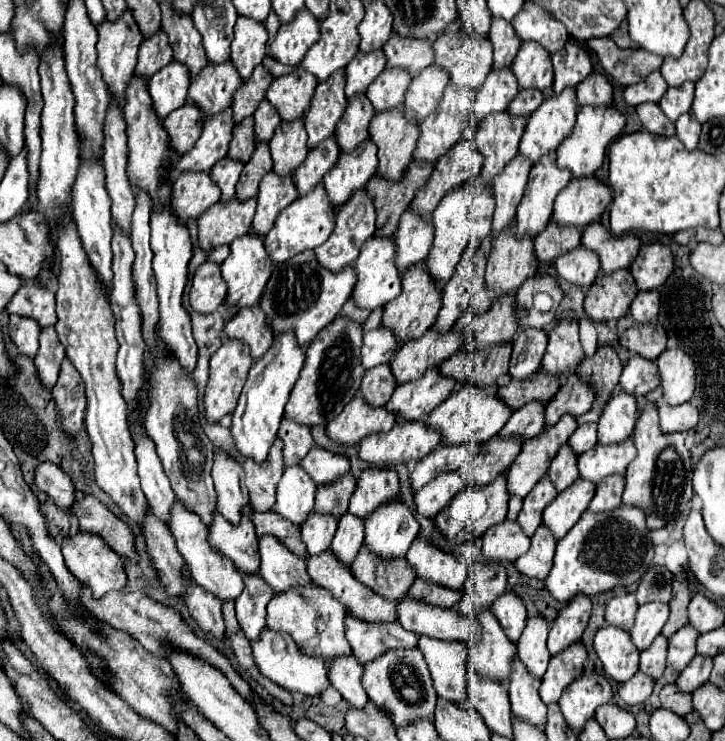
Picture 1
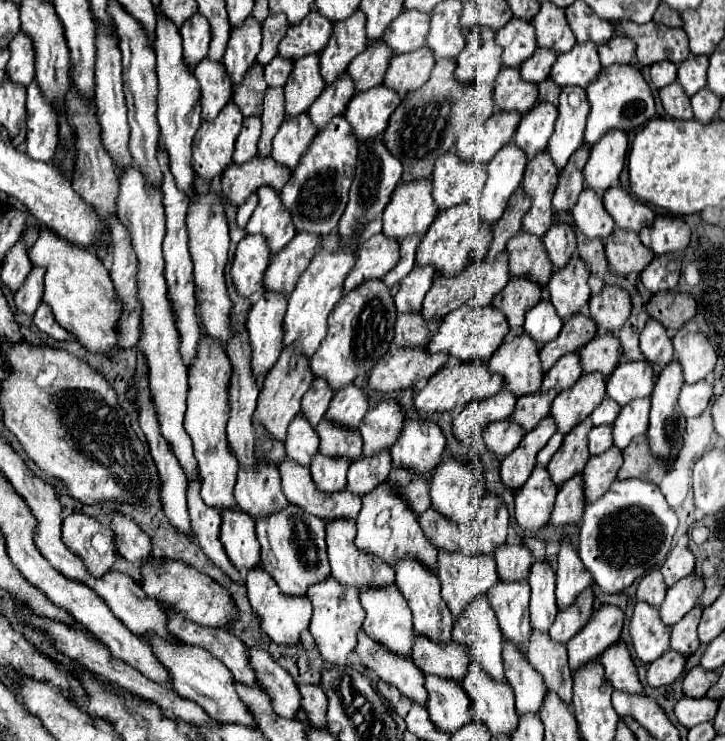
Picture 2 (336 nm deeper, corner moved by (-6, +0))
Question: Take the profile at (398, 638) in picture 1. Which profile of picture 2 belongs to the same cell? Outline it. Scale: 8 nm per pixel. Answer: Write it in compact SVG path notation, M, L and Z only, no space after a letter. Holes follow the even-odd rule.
M333 519L331 523L327 523L327 555L329 555L329 563L331 563L331 573L335 575L335 579L339 579L343 585L357 585L359 589L363 587L383 587L383 585L391 585L395 579L395 571L391 565L387 565L385 561L381 561L379 557L361 551L355 545L355 535L357 535L357 527L353 519Z

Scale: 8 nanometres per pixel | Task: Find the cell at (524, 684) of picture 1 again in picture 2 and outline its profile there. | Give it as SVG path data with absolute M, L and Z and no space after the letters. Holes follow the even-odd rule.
M497 581L487 591L489 603L497 613L503 637L511 639L521 651L527 649L531 635L529 621L529 583L521 581Z

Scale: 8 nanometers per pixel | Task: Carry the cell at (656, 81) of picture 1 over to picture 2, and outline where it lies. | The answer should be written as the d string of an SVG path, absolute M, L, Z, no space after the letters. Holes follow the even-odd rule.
M661 61L661 63L655 63L651 67L651 81L655 83L655 87L665 87L669 83L673 83L677 79L677 67L675 63L671 61Z

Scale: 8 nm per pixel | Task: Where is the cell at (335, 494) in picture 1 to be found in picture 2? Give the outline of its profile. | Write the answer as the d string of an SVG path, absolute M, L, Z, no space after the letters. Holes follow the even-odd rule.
M327 417L317 423L315 431L319 435L319 451L325 455L347 455L353 461L363 451L363 439L359 431L339 425Z

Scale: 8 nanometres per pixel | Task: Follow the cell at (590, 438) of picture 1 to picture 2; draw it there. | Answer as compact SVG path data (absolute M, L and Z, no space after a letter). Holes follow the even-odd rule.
M605 397L601 401L601 405L591 413L591 421L593 421L593 425L609 425L617 419L619 411L621 411L621 405L611 401L611 397Z

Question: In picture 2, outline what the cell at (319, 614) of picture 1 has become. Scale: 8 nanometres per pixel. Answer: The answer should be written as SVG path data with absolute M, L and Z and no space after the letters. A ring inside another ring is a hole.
M293 503L269 517L259 517L257 539L261 543L261 567L275 577L277 585L287 595L305 595L311 583L331 575L325 545L325 521Z

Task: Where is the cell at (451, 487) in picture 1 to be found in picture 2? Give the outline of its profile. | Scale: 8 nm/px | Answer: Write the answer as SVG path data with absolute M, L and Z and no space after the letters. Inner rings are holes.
M509 417L503 421L491 423L483 433L483 443L501 459L519 447L523 435L525 435L523 427L515 425L513 419Z

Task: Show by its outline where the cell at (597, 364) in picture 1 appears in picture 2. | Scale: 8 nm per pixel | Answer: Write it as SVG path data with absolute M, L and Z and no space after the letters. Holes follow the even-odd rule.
M605 285L601 293L591 295L589 311L599 331L617 333L623 327L623 323L627 321L627 315L631 313L629 293L621 287Z

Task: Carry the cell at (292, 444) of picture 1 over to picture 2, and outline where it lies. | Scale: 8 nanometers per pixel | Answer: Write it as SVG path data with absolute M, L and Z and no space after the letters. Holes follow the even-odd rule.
M319 377L311 383L311 389L303 395L303 401L301 401L301 413L305 413L309 417L311 425L319 423L319 417L325 415L333 395L335 395L335 391L329 387L329 383L323 377Z

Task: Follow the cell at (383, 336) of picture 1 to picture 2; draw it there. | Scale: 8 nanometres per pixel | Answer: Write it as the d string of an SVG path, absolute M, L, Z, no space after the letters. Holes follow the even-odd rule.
M425 265L425 267L413 267L411 273L405 279L401 279L401 287L395 295L395 305L399 313L421 309L425 293L431 289L433 275L435 275L435 267Z

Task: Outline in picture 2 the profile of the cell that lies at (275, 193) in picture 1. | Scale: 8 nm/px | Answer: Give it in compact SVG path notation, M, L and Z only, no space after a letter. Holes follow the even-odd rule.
M307 111L303 115L295 115L293 119L285 119L273 139L271 157L293 169L299 163L303 151L307 151L307 147L311 145L315 133L317 129L313 127Z

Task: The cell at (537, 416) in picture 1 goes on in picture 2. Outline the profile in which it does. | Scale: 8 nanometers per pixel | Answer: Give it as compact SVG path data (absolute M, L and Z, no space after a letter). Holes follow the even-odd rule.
M567 353L567 355L563 355L563 359L559 359L555 363L555 367L551 367L551 371L545 373L541 389L543 391L567 389L581 377L581 373L583 373L581 355L579 353Z

